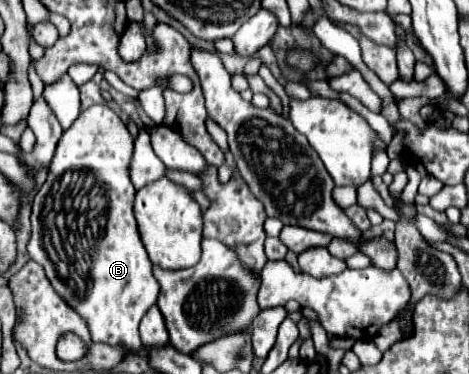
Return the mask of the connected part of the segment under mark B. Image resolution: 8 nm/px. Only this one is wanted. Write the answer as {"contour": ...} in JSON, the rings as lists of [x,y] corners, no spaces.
{"contour":[[[94,104],[82,110],[76,122],[64,130],[56,146],[54,164],[48,168],[48,178],[34,196],[30,216],[32,230],[26,246],[30,258],[44,268],[50,284],[62,296],[62,300],[84,318],[92,340],[122,346],[128,350],[128,354],[142,350],[138,324],[158,300],[158,282],[152,276],[152,262],[140,240],[132,214],[132,200],[136,194],[136,188],[128,178],[132,146],[132,134],[112,108],[106,104]]]}

